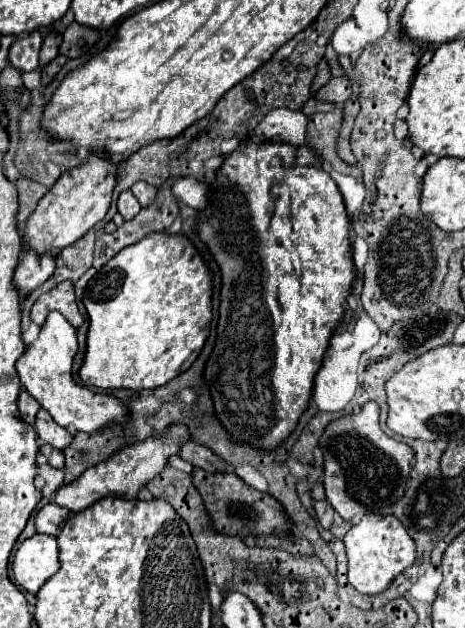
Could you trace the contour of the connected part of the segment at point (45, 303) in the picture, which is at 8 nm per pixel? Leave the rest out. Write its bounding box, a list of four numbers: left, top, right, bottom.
[31,282,83,328]

